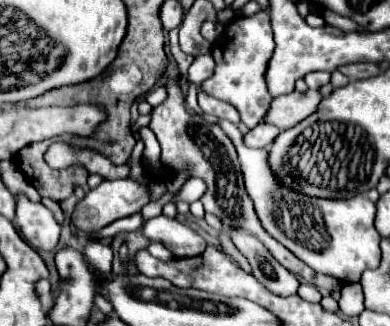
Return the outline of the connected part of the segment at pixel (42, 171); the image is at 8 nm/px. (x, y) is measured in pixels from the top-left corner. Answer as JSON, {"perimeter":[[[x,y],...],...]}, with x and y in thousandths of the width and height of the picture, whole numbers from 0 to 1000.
{"perimeter":[[[133,436],[77,442],[46,466],[46,509],[77,546],[87,577],[103,589],[108,607],[128,607],[144,620],[169,613],[185,601],[190,564],[215,571],[226,528],[215,515],[169,515],[169,521],[133,521],[113,497],[113,466]]]}

